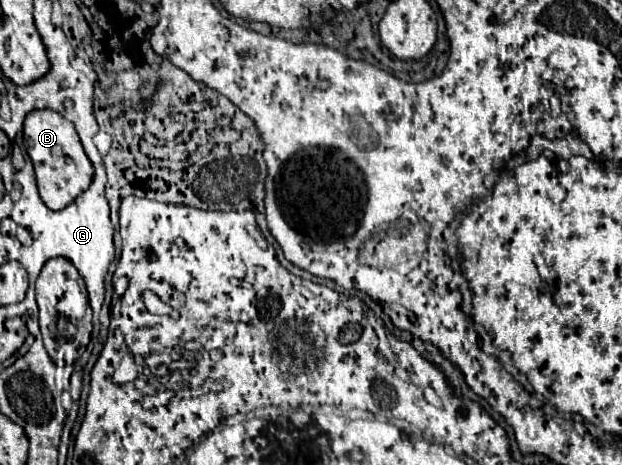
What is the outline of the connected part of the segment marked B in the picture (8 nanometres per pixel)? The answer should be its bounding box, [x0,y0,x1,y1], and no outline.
[23,109,93,211]

